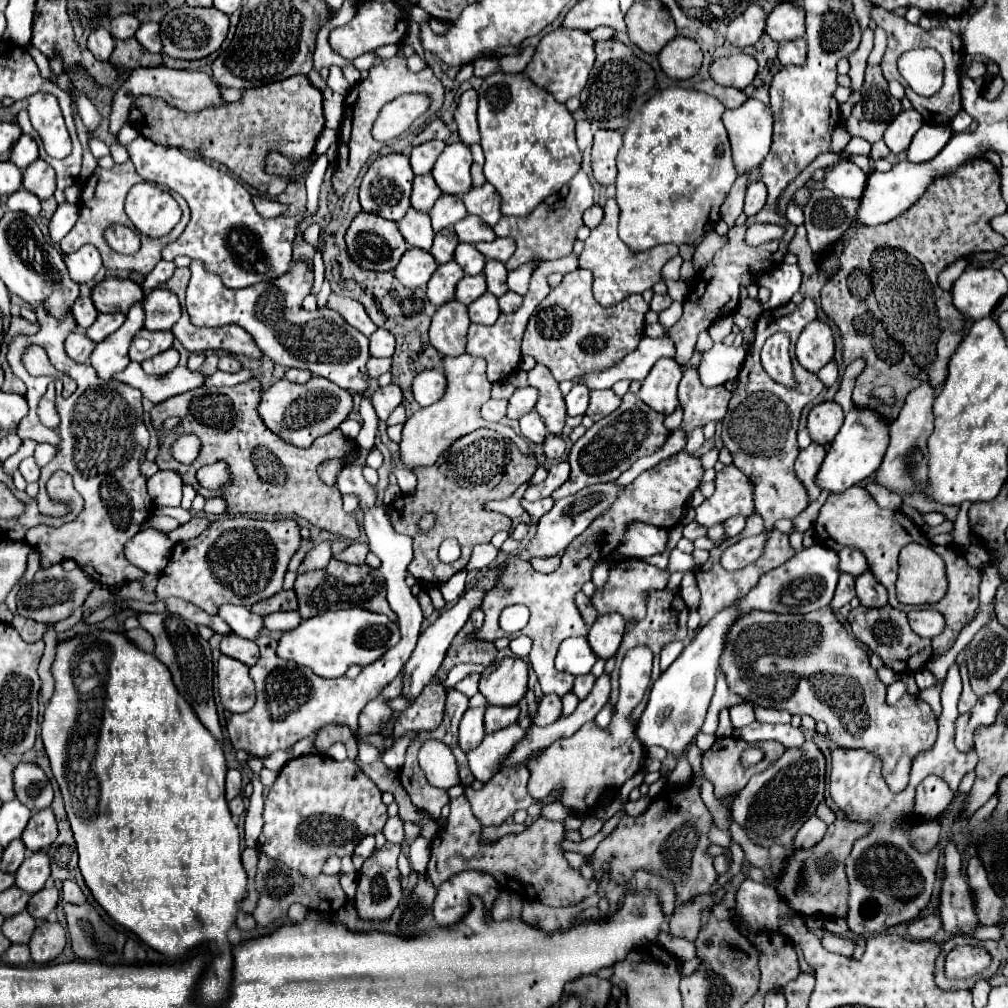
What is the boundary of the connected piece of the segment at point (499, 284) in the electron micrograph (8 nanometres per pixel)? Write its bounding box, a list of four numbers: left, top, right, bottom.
[483,261,509,297]

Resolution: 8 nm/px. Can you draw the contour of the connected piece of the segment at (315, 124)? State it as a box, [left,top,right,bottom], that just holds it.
[129,75,323,195]

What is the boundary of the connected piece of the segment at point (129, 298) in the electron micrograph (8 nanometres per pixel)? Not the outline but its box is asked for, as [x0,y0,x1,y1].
[91,277,143,313]

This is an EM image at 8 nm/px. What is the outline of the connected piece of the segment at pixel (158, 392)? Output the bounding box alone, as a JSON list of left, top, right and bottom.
[115,363,205,405]

